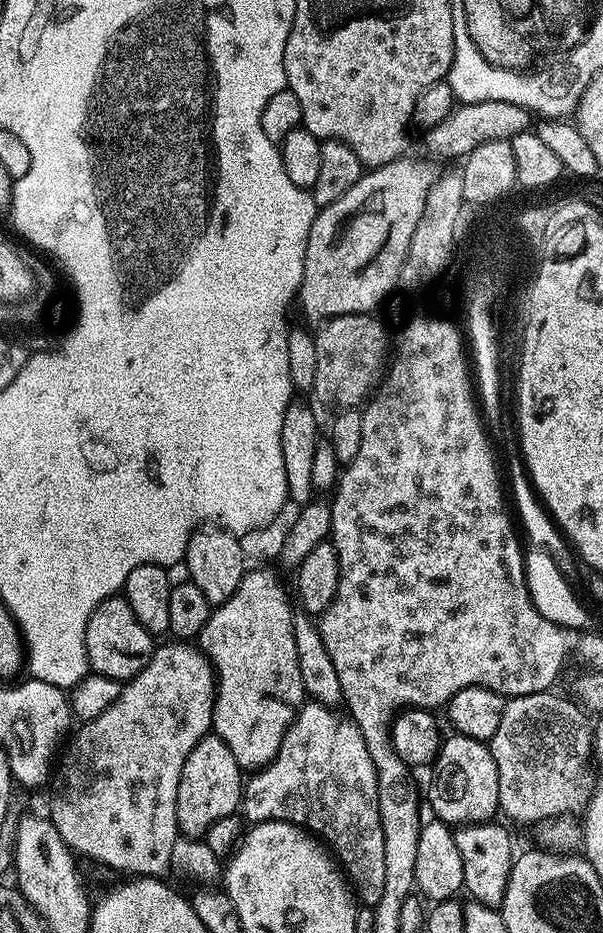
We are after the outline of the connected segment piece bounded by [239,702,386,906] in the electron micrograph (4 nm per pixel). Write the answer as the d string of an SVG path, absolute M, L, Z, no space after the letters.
M315 702L305 703L301 707L282 738L278 754L265 768L253 771L249 775L252 777L244 780L239 811L243 819L252 824L285 820L315 834L342 865L359 903L375 906L378 898L382 898L382 886L386 879L385 841L378 806L376 767L356 723L347 715L339 716L336 711L335 707Z

